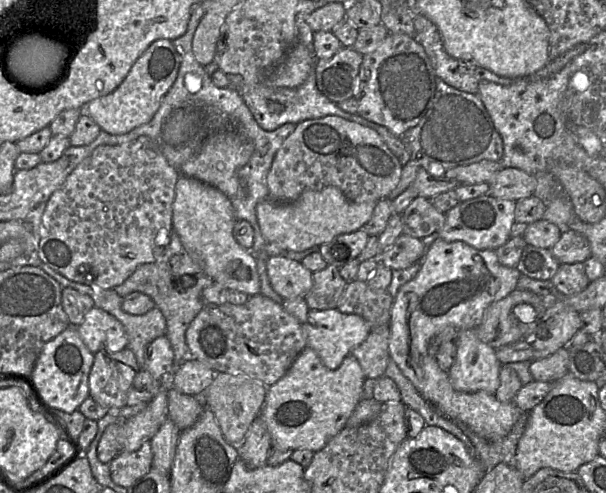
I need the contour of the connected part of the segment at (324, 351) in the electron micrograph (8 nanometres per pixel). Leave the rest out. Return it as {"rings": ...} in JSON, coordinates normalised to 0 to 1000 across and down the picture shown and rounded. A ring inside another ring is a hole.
{"rings":[[[512,627],[507,649],[497,657],[505,702],[515,706],[531,736],[546,751],[556,748],[568,726],[594,700],[611,677],[614,665],[589,637],[564,635],[558,627]]]}

